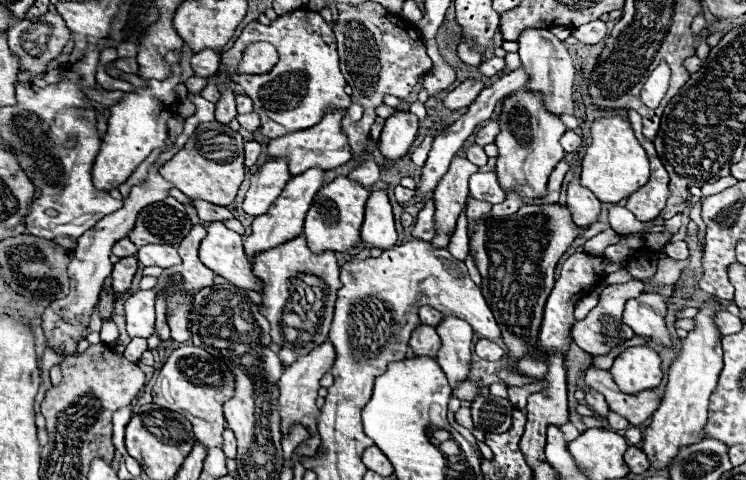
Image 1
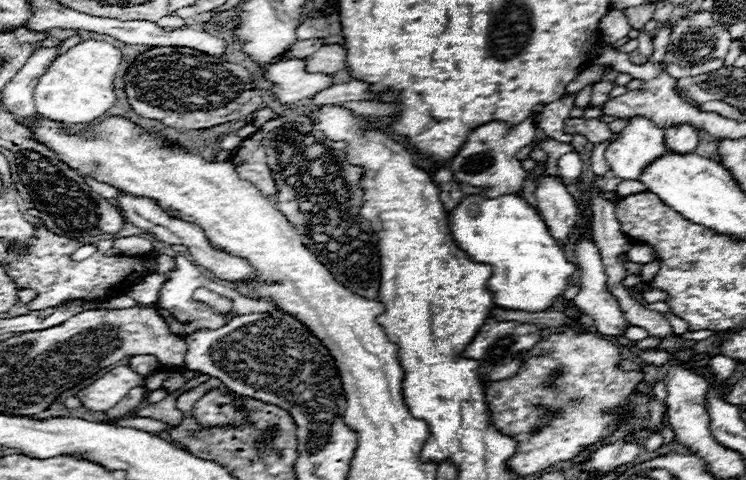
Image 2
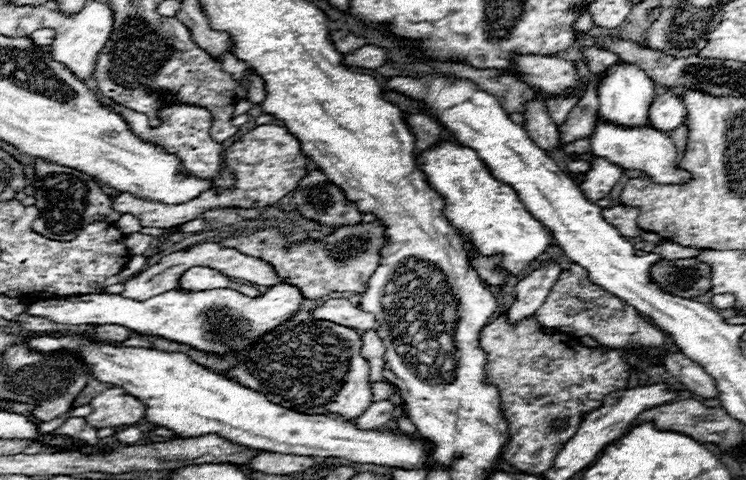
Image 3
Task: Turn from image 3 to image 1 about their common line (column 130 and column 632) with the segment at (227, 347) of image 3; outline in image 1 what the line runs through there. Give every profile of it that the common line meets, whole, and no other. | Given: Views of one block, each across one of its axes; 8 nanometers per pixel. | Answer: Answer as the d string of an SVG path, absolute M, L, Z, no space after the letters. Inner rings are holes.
M642 292L638 298L628 300L622 322L634 330L636 336L648 338L654 344L672 348L672 338L664 322L666 300L658 292Z

